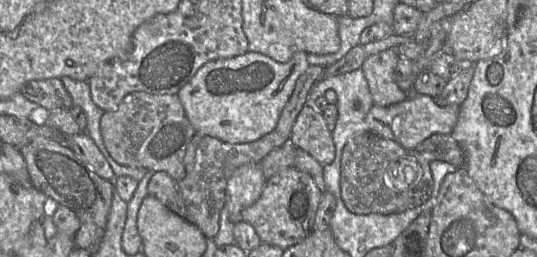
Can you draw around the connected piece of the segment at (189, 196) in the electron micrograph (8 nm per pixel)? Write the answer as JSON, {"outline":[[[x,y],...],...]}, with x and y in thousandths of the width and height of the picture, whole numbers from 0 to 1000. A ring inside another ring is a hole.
{"outline":[[[575,253],[553,307],[546,358],[525,424],[512,498],[484,533],[462,553],[430,560],[400,533],[363,518],[354,545],[343,607],[345,689],[326,700],[305,665],[292,665],[281,689],[274,747],[292,770],[315,817],[363,875],[385,930],[397,930],[408,899],[410,829],[419,802],[421,724],[434,669],[458,638],[484,634],[507,584],[538,553],[544,490],[564,412],[583,327],[600,300],[603,261]]]}

